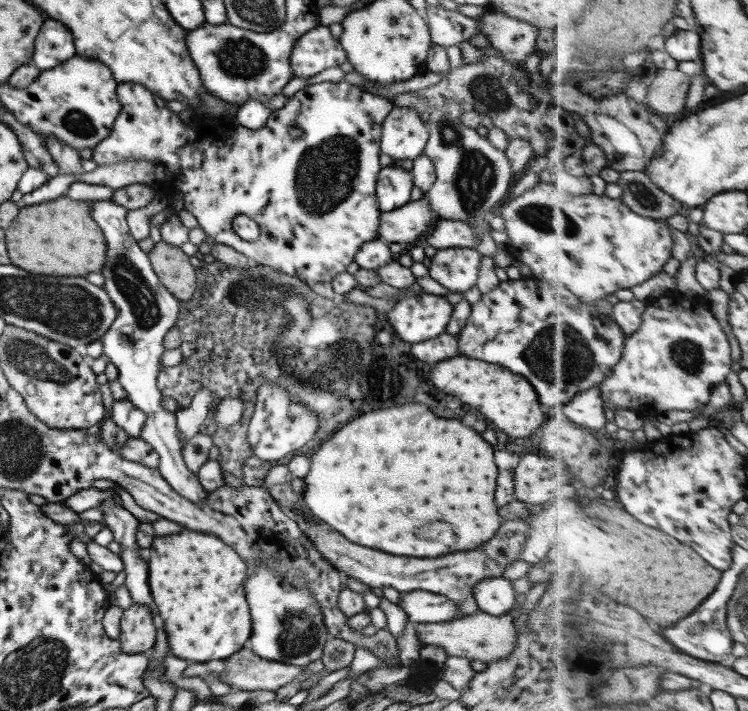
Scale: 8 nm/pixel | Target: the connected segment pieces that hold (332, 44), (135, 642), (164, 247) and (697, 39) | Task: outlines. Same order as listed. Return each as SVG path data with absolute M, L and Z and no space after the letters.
M317 26L295 40L288 54L291 78L317 76L324 68L340 66L346 59L345 52L325 26Z
M131 604L122 610L118 642L125 654L146 653L154 645L156 633L147 606Z
M155 242L147 253L159 282L177 301L189 300L196 290L196 276L189 256L171 244Z
M695 27L689 30L677 30L666 38L666 51L680 62L698 62L701 60L702 38Z

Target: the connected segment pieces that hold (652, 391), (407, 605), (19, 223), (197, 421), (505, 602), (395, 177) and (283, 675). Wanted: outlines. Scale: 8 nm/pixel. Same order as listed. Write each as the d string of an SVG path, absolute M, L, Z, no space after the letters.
M691 297L680 304L647 305L642 325L637 332L626 337L623 352L613 374L599 386L603 400L619 410L695 410L711 400L711 392L723 384L732 371L732 344L728 333L703 298Z
M421 590L401 592L397 605L412 623L440 623L461 617L455 601Z
M59 196L39 204L21 207L17 218L5 230L5 246L9 262L21 270L45 276L85 276L97 272L105 260L105 238L89 218L87 208L91 209L89 200L69 200Z
M199 389L193 395L191 402L187 408L183 409L177 407L174 412L174 418L176 420L176 428L178 432L183 434L183 440L180 442L180 446L193 436L197 434L199 426L203 424L203 420L211 414L211 410L215 408L218 398L209 391L209 389Z
M503 576L483 578L473 586L471 592L478 611L491 616L506 614L515 602L511 581Z
M387 165L378 170L375 198L380 212L389 212L408 203L413 188L411 174L401 167Z
M245 647L222 659L222 662L224 668L219 672L219 680L232 690L242 691L276 691L299 680L304 667L263 660Z

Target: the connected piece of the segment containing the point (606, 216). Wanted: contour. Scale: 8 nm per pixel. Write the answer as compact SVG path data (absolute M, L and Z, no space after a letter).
M545 175L537 180L533 188L520 196L510 197L496 213L503 218L504 231L509 238L507 253L521 261L522 270L544 280L545 284L565 284L581 302L589 304L589 308L593 308L599 300L615 295L618 290L639 286L655 274L659 275L673 256L673 226L669 226L665 219L641 216L621 198L613 199L595 193L576 195L564 188L554 188L546 181Z

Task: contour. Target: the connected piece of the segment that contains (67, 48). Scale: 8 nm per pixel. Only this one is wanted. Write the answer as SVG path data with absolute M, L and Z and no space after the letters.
M45 20L33 44L31 64L39 70L61 64L75 54L72 43L71 34L63 24L55 20Z

